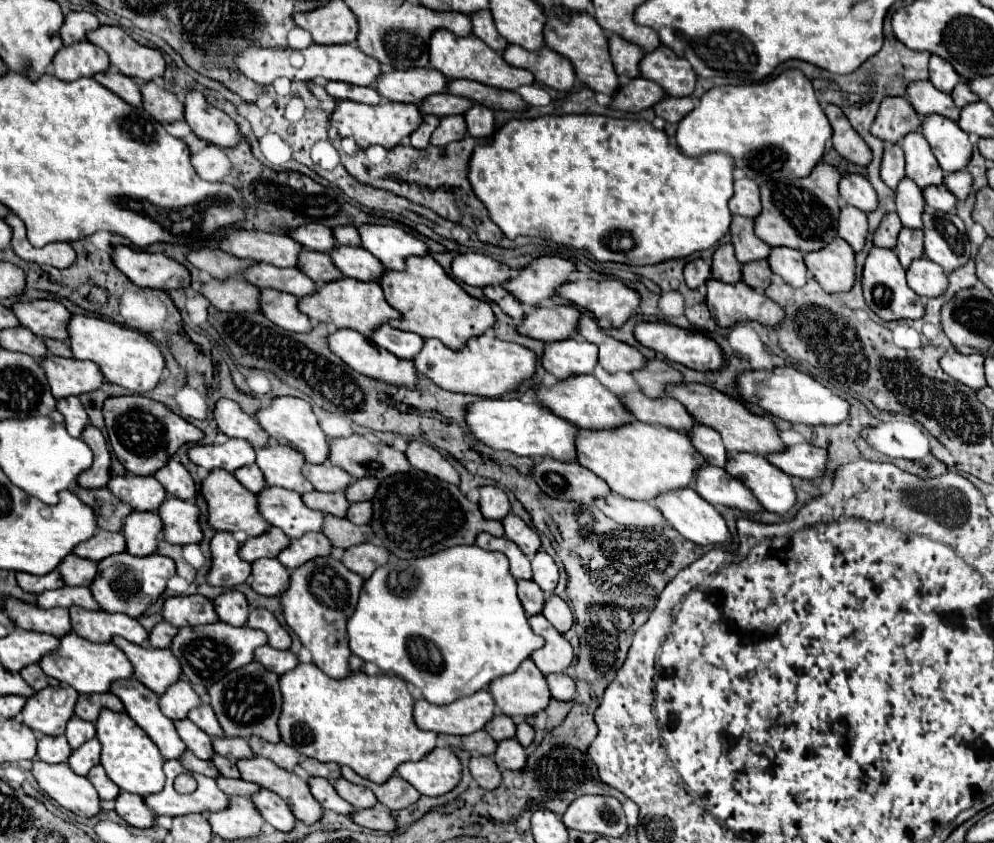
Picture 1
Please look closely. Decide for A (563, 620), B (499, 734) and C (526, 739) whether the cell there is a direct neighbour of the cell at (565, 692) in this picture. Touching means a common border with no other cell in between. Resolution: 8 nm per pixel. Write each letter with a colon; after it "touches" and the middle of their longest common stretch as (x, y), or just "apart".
A: apart
B: apart
C: apart

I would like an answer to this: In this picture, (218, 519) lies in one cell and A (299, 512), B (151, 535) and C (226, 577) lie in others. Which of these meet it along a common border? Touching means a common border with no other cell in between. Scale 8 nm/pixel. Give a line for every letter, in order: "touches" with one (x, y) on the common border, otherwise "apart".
A: touches (260, 512)
B: apart
C: touches (225, 531)

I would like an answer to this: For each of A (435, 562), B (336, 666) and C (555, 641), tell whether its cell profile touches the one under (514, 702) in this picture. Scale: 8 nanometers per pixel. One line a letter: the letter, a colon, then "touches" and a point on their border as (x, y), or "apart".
A: touches (509, 673)
B: apart
C: touches (537, 666)

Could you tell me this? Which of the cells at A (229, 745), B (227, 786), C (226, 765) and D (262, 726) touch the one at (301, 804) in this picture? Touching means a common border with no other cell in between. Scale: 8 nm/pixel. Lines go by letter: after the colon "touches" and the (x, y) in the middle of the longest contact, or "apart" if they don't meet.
A: touches (245, 758)
B: touches (251, 781)
C: touches (238, 769)
D: apart

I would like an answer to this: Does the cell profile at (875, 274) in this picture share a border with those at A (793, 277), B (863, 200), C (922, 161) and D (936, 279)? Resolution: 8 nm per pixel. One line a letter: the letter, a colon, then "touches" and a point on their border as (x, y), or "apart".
A: apart
B: apart
C: apart
D: touches (912, 288)

